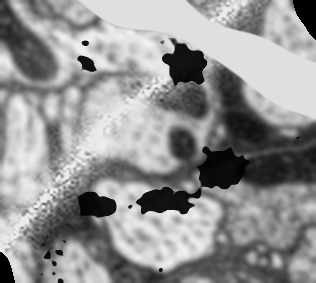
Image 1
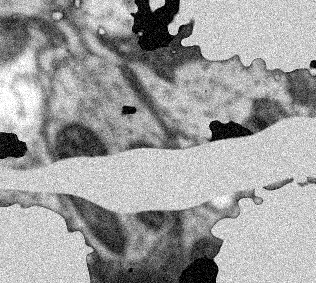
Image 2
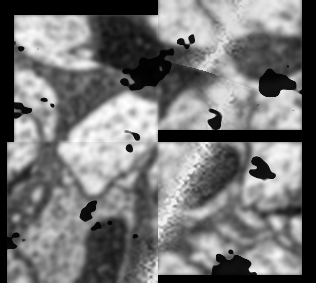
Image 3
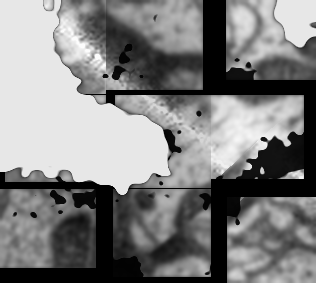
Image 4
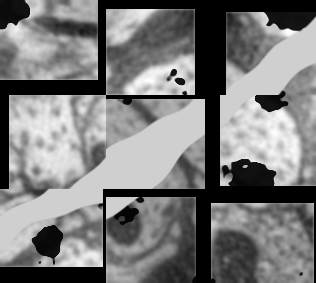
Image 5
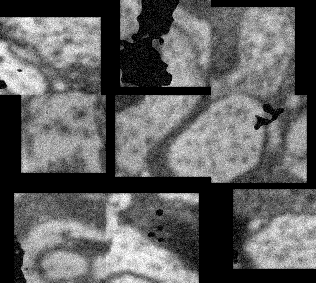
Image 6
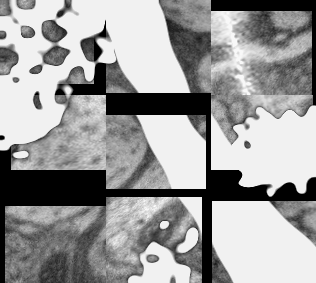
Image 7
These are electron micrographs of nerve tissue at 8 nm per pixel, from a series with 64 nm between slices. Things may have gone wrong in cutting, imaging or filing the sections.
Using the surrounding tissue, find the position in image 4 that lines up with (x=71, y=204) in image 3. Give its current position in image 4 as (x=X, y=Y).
(x=34, y=204)

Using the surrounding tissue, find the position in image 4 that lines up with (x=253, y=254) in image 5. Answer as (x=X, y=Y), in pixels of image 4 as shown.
(x=52, y=243)

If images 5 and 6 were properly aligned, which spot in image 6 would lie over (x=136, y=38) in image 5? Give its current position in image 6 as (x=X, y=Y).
(x=139, y=228)

